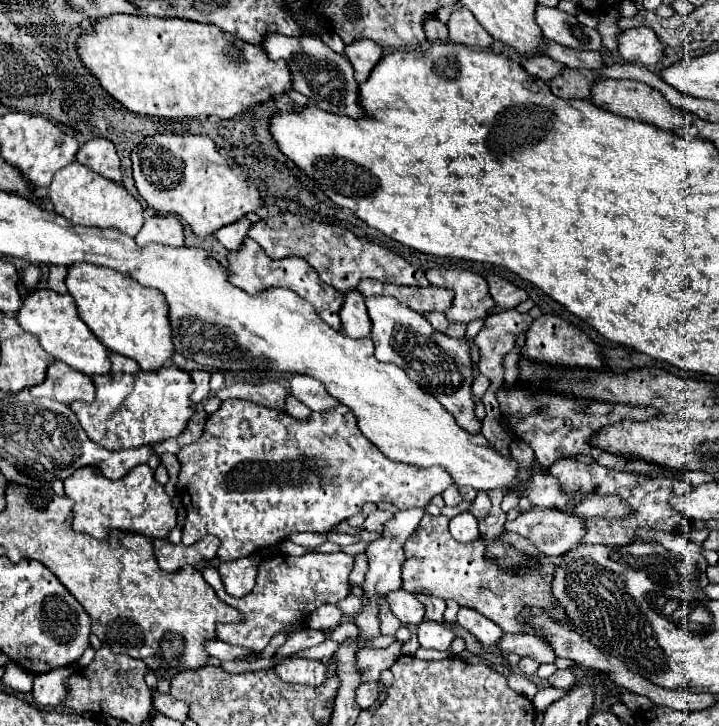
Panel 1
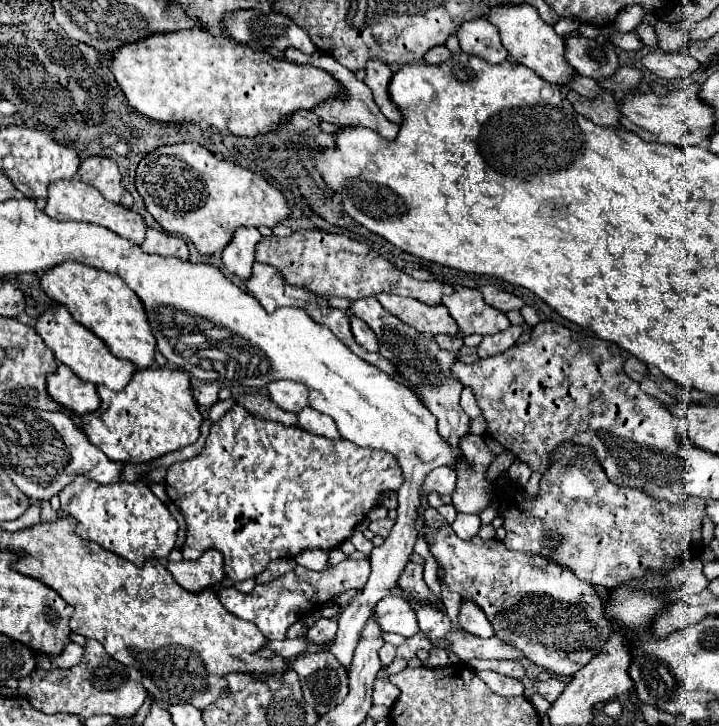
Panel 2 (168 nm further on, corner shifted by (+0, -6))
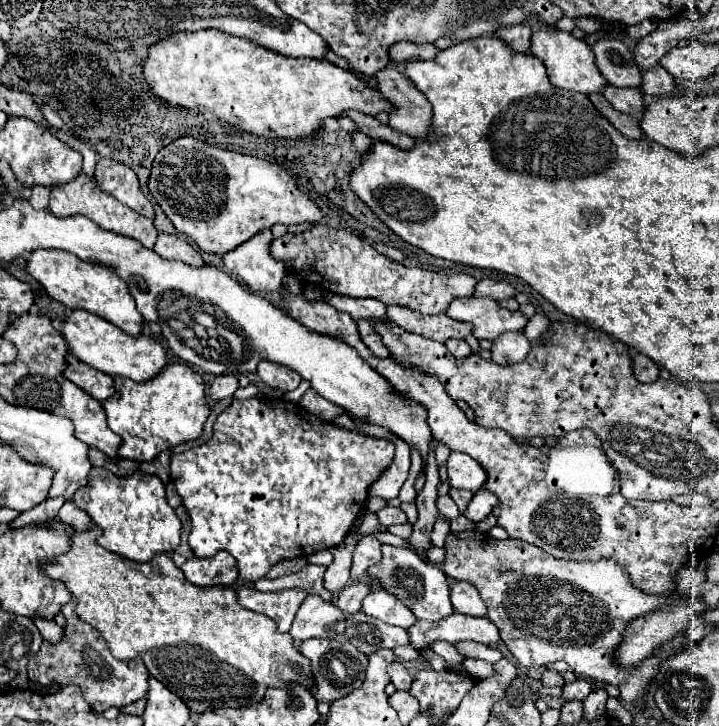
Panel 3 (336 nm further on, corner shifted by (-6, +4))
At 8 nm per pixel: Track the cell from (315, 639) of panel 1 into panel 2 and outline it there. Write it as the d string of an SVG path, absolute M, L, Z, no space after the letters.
M319 619L309 631L307 631L307 643L309 645L325 645L331 643L331 639L337 633L337 619Z

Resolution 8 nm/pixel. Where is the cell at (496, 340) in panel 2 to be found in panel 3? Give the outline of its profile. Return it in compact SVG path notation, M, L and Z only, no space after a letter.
M507 333L505 337L499 337L499 341L493 341L491 355L497 365L515 365L525 361L529 351L531 343L523 333Z

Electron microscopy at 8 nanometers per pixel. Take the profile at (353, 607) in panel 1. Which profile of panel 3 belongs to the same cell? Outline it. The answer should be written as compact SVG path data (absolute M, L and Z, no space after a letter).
M307 564L299 573L287 575L287 577L277 577L277 579L261 579L255 583L257 591L285 591L285 589L303 589L309 595L319 595L321 599L331 601L333 593L329 593L323 587L323 573L325 567L315 564Z

